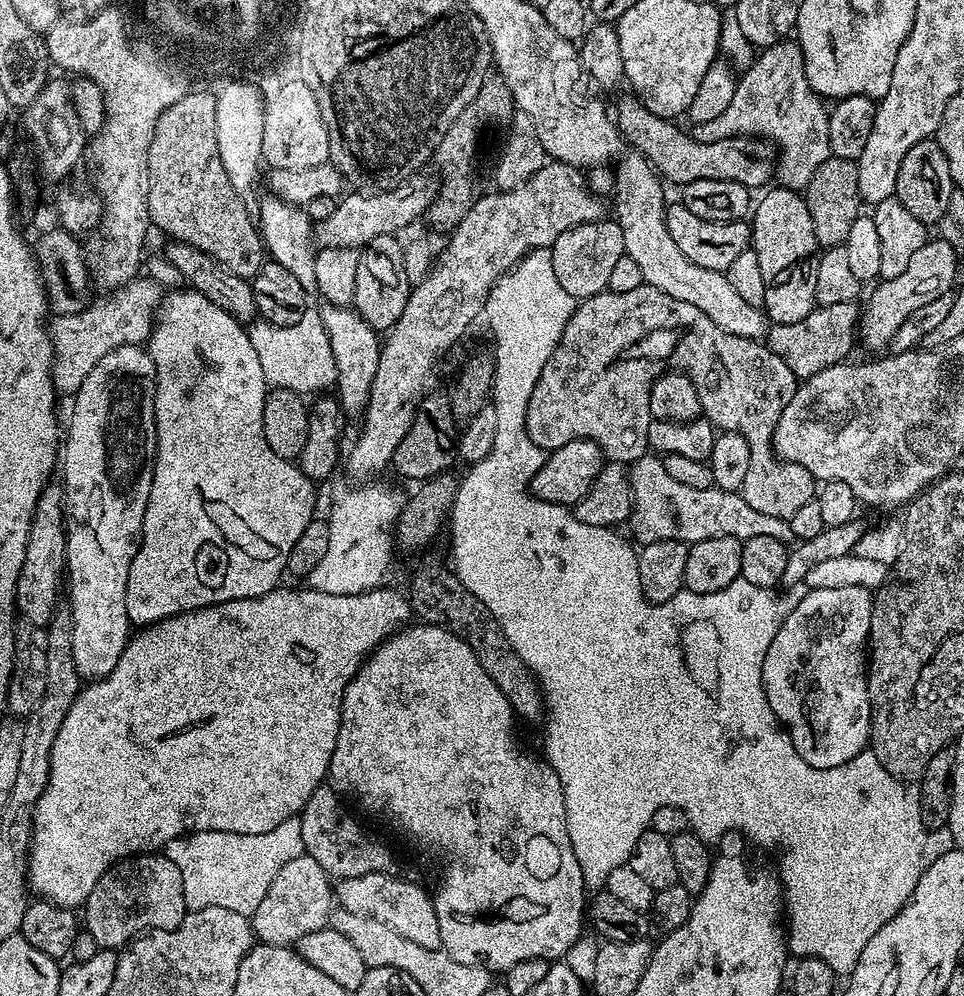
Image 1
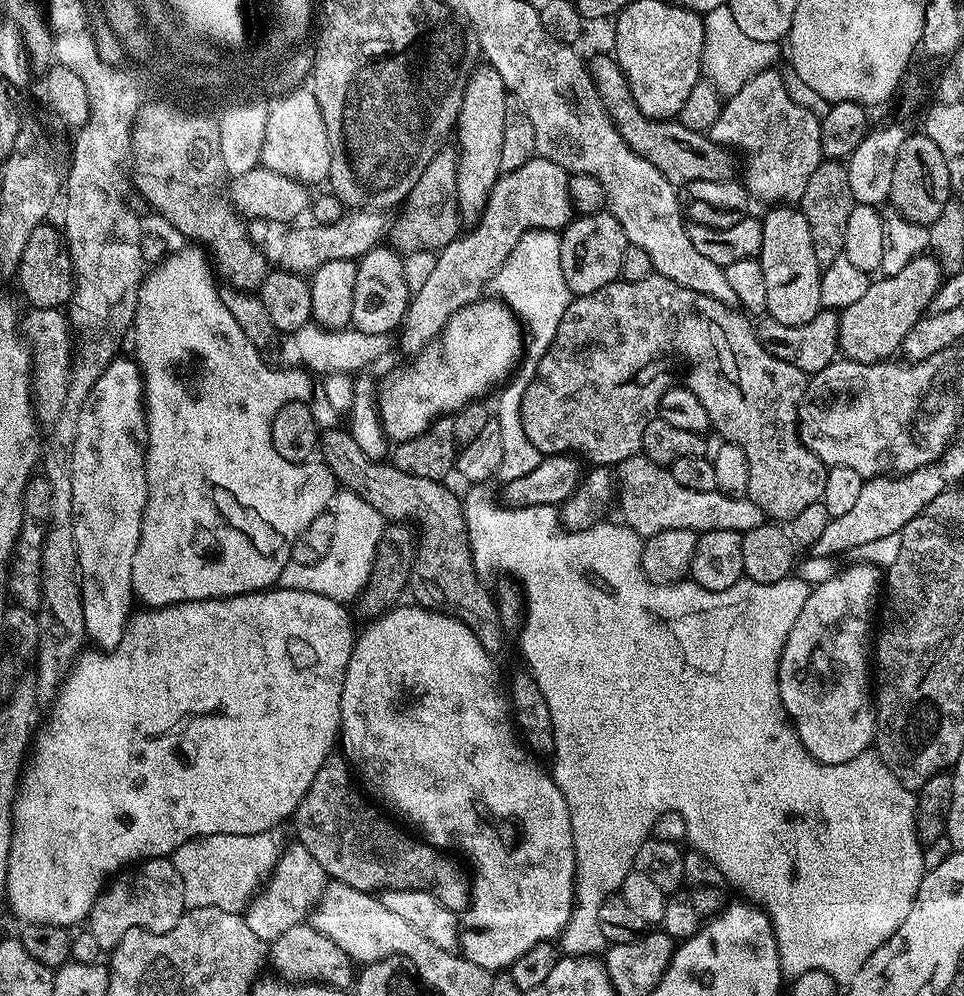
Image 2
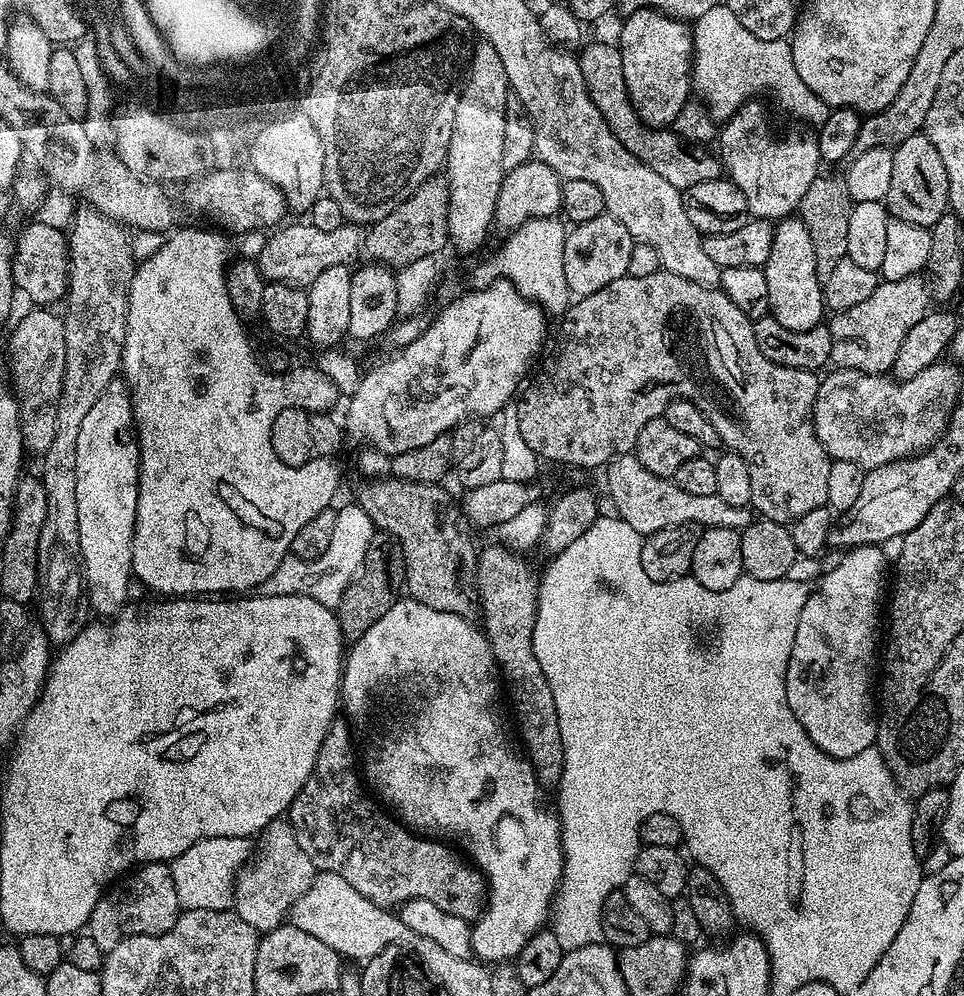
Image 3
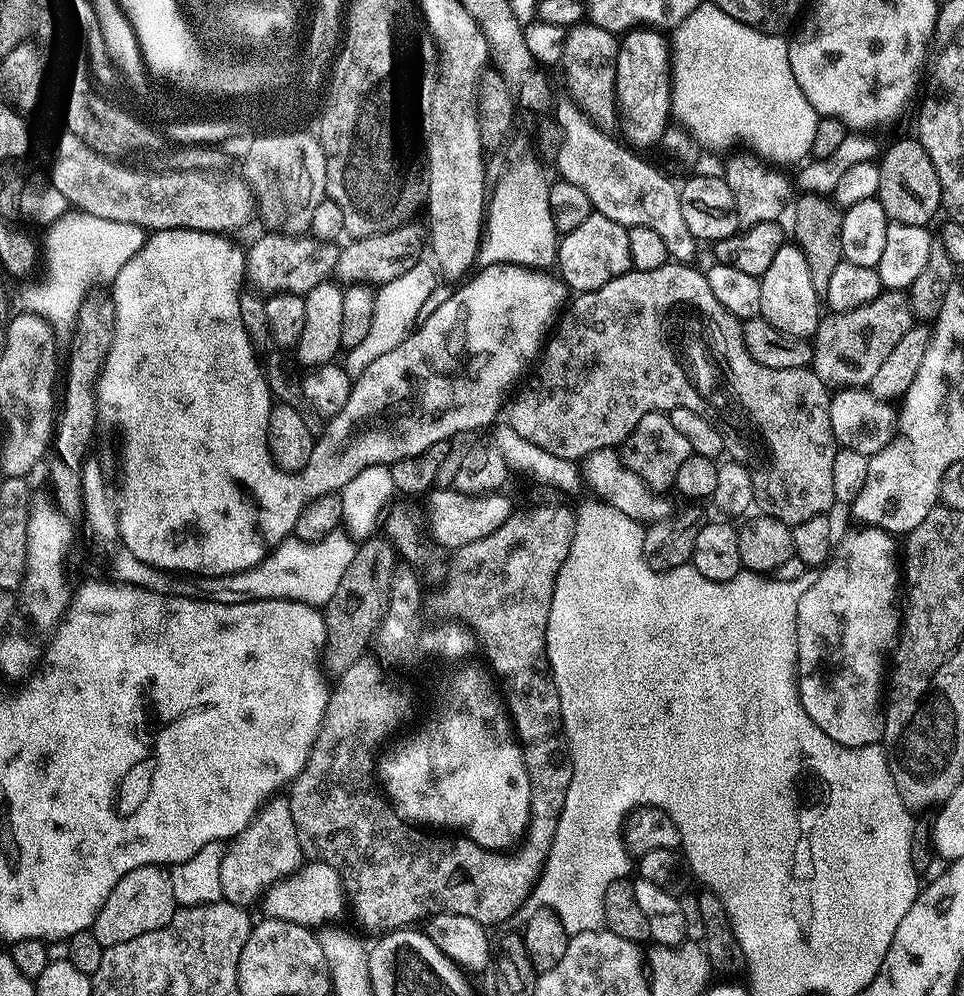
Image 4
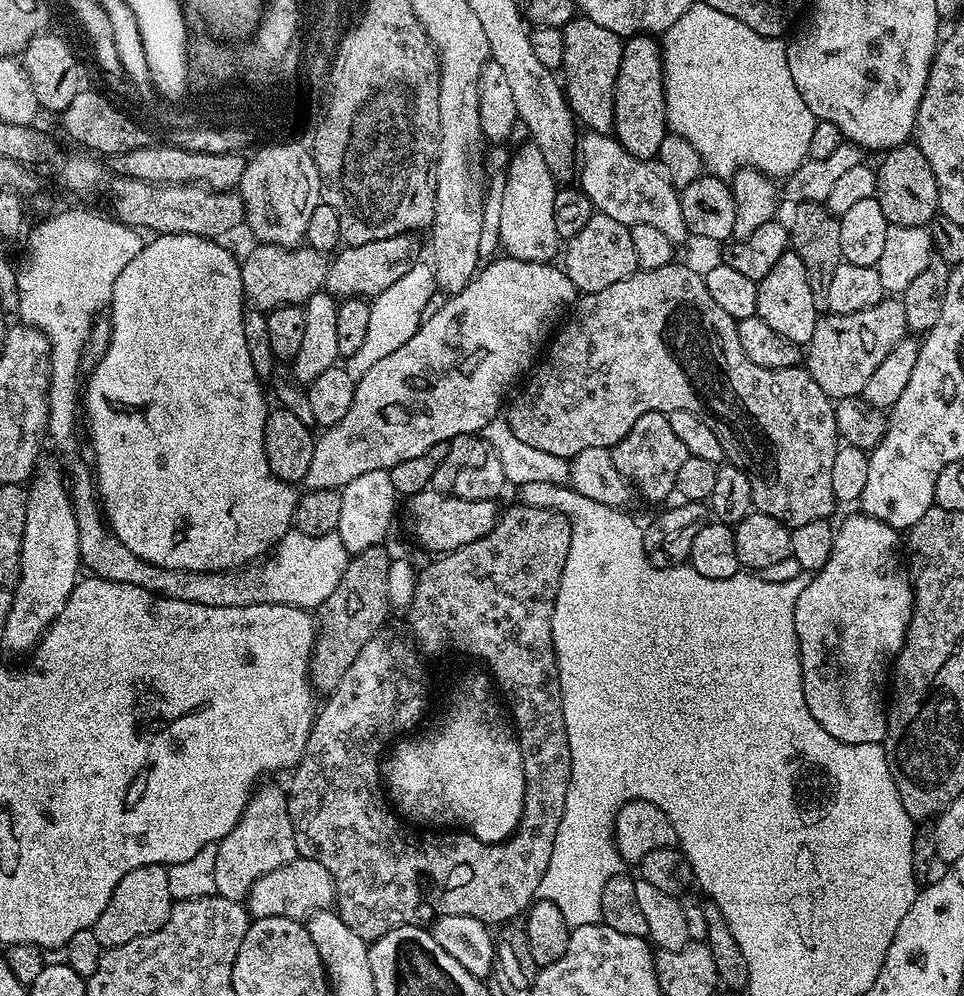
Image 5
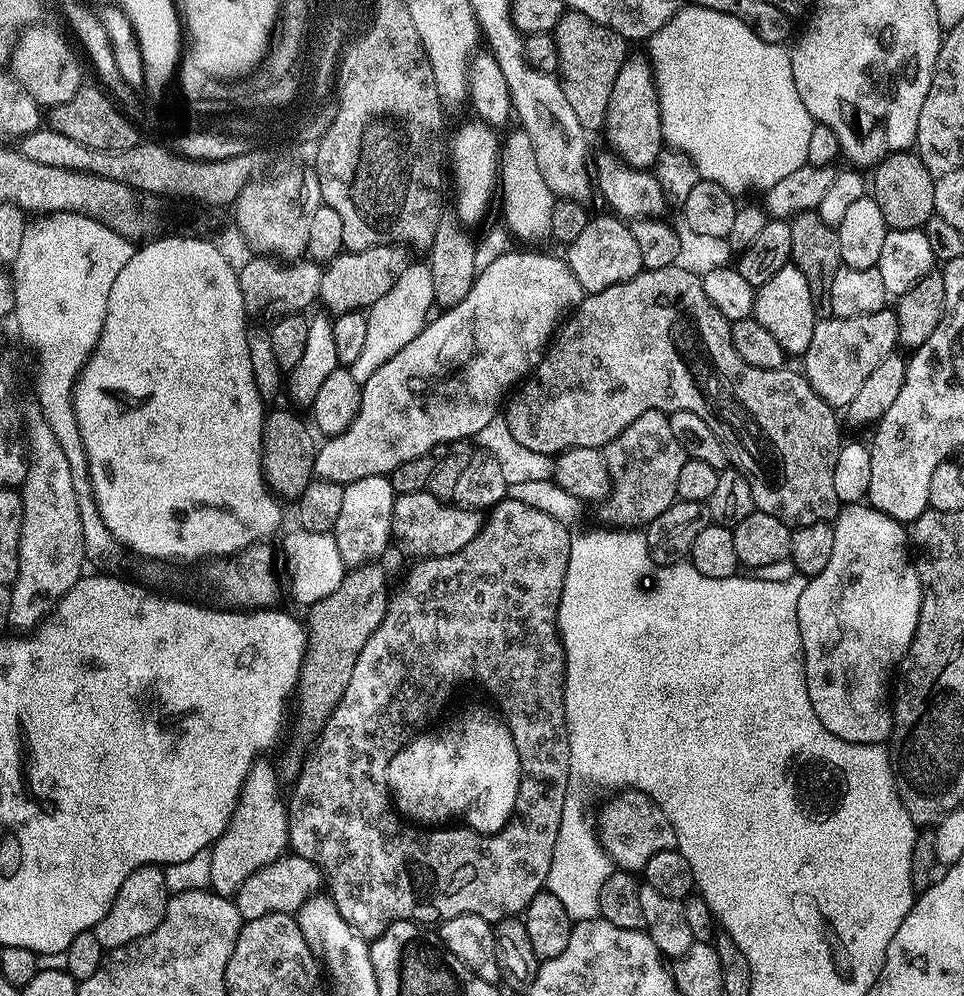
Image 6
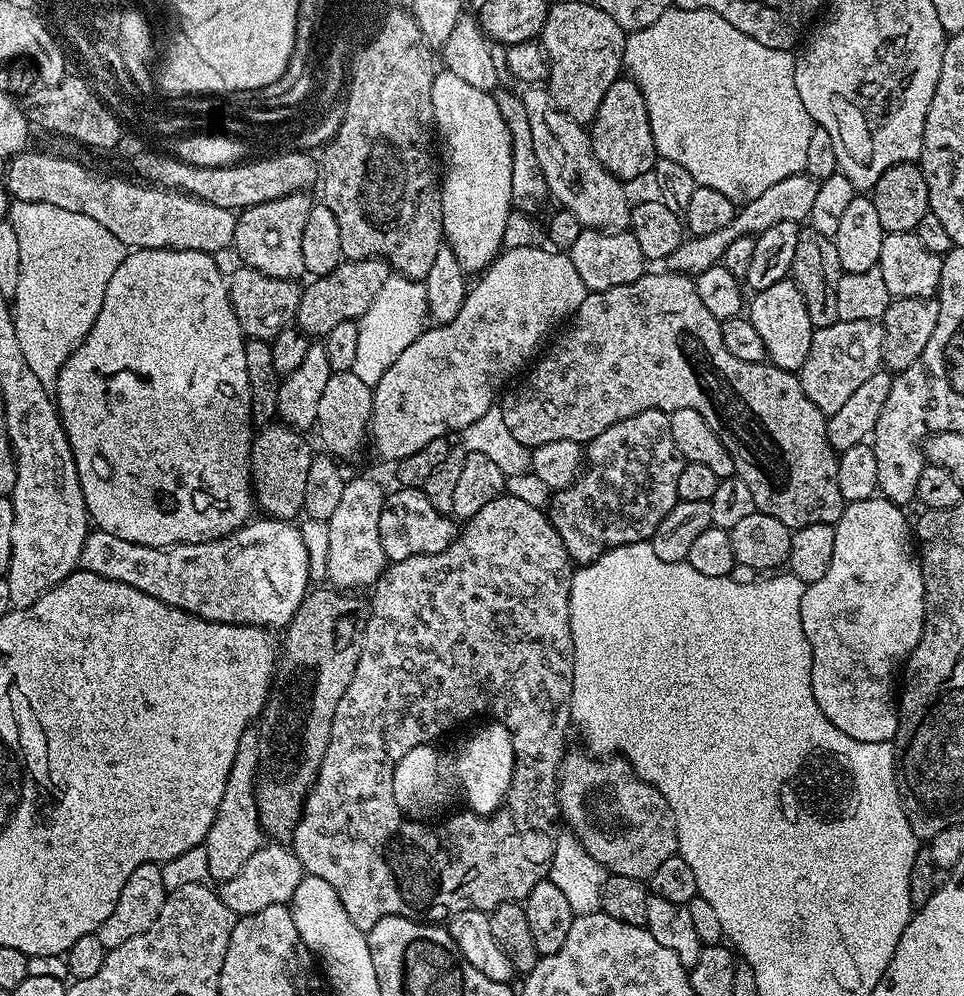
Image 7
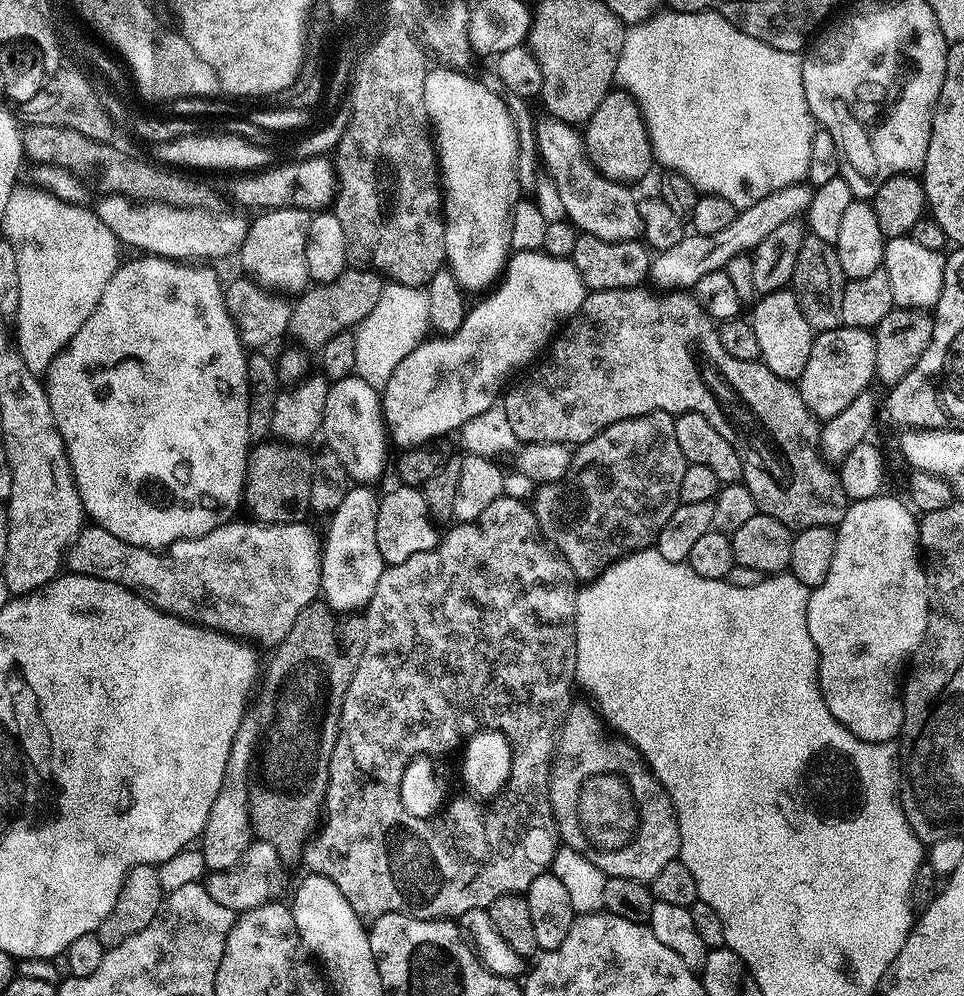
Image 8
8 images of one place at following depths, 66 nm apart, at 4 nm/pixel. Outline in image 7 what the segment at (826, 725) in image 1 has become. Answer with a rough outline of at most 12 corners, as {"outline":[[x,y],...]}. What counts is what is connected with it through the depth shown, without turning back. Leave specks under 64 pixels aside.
{"outline":[[883,498],[835,524],[807,585],[814,698],[892,742],[924,633],[910,520]]}

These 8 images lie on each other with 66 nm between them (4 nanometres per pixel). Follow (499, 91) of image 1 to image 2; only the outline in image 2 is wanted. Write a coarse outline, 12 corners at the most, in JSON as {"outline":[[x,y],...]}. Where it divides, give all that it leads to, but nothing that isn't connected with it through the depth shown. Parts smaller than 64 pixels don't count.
{"outline":[[443,147],[391,225],[397,252],[461,235],[458,152]]}

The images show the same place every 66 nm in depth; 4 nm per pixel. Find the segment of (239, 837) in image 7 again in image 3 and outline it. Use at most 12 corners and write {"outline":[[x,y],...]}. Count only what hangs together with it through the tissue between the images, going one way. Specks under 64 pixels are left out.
{"outline":[[287,819],[236,877],[234,911],[257,934],[285,923],[318,869]]}

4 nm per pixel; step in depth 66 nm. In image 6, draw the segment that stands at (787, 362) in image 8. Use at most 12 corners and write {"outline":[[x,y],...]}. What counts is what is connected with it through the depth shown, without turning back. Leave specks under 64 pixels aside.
{"outline":[[789,262],[756,289],[752,315],[789,357],[818,319],[810,282]]}

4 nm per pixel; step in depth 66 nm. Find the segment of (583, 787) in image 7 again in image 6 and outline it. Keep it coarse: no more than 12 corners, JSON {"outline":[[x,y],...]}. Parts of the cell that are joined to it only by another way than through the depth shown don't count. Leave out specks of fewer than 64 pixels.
{"outline":[[645,792],[600,808],[598,839],[636,874],[676,848],[672,821]]}

